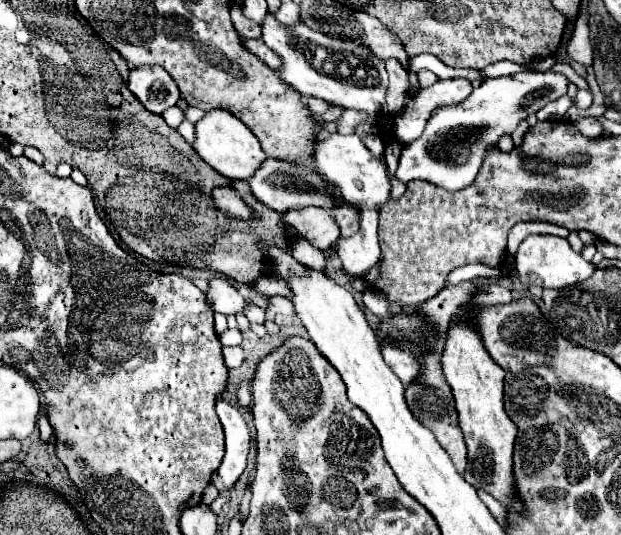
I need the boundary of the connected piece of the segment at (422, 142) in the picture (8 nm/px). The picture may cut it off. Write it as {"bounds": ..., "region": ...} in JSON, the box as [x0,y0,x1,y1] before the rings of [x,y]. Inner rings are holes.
{"bounds":[393,71,569,191],"region":[[[525,71],[483,81],[463,103],[441,107],[431,115],[423,135],[403,147],[399,167],[393,177],[403,183],[425,179],[447,191],[459,191],[471,185],[485,153],[497,145],[499,137],[505,133],[511,135],[521,119],[563,97],[567,93],[567,85],[569,79],[563,73],[551,71]]]}

